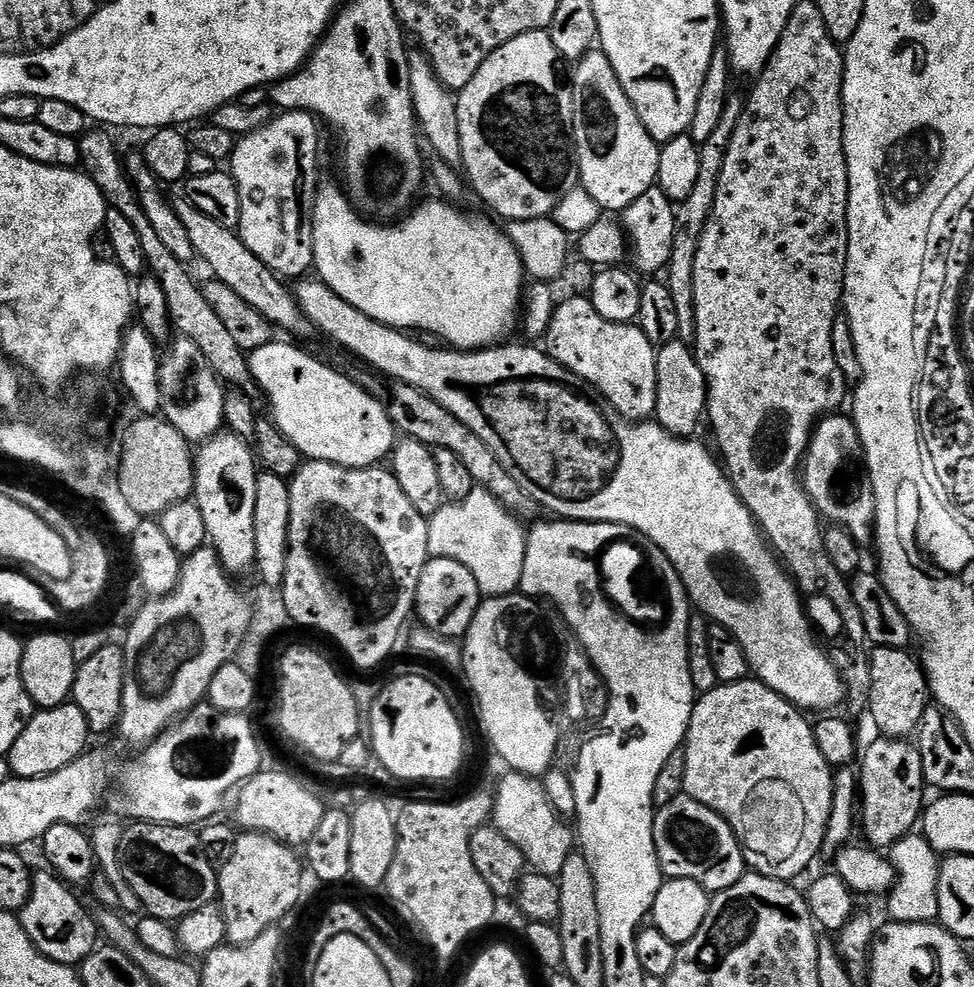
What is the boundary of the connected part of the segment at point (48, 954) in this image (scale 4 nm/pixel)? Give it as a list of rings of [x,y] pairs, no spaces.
[[[37,871],[32,877],[30,898],[18,913],[20,925],[26,930],[30,942],[34,942],[36,949],[46,958],[59,964],[79,966],[98,947],[96,924],[83,899],[51,871],[43,871]]]

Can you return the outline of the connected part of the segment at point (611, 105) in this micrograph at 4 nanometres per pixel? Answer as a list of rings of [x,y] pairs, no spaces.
[[[593,50],[586,53],[581,60],[575,61],[570,79],[572,90],[572,143],[576,149],[576,161],[580,167],[580,184],[598,202],[602,210],[608,208],[612,214],[623,213],[646,190],[656,184],[658,174],[658,158],[661,145],[642,126],[630,98],[626,98],[626,90],[622,90],[622,82],[618,82],[618,74],[614,74],[614,66],[610,66],[610,58],[602,50]]]

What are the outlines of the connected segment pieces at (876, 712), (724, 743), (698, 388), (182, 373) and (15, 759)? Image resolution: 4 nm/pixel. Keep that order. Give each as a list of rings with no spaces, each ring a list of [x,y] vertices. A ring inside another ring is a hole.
[[[877,648],[871,649],[872,653],[866,657],[870,674],[870,694],[867,707],[867,715],[872,715],[872,724],[877,728],[881,737],[889,740],[908,740],[915,737],[917,728],[920,727],[920,719],[926,709],[930,707],[930,693],[928,690],[928,678],[924,675],[923,667],[911,651],[902,648]]]
[[[749,678],[730,682],[729,684],[717,683],[714,690],[703,693],[693,703],[692,717],[688,727],[688,735],[682,745],[686,758],[686,778],[684,779],[684,792],[690,798],[694,798],[702,806],[714,810],[730,826],[730,830],[736,836],[741,850],[744,852],[744,863],[753,873],[769,876],[775,880],[795,881],[795,876],[800,876],[812,864],[812,859],[820,856],[820,847],[823,844],[823,835],[826,834],[827,823],[831,816],[832,780],[834,768],[822,758],[822,750],[818,750],[818,742],[812,733],[813,725],[808,724],[809,717],[795,704],[791,704],[786,698],[779,696],[774,690],[770,690],[761,680]]]
[[[677,338],[659,345],[656,354],[656,411],[655,423],[671,436],[692,438],[696,427],[705,419],[708,407],[708,384],[696,361],[696,353],[685,341]]]
[[[177,335],[168,346],[160,358],[160,412],[170,426],[188,440],[189,445],[199,446],[225,427],[226,390],[214,370],[210,370],[210,362],[206,362],[198,342],[190,342],[190,338]]]
[[[65,702],[53,708],[41,708],[30,718],[26,730],[18,734],[18,742],[9,750],[6,757],[12,767],[13,777],[42,778],[46,774],[54,774],[62,770],[62,766],[70,766],[70,762],[85,755],[90,733],[86,714],[78,710],[78,706]]]

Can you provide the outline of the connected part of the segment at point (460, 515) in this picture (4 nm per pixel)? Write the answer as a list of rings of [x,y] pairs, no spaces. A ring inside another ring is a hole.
[[[475,486],[464,500],[445,503],[429,519],[429,557],[462,562],[462,566],[474,574],[474,582],[478,582],[485,597],[511,596],[520,586],[526,539],[525,529],[520,529],[515,518],[517,519],[494,494]]]

